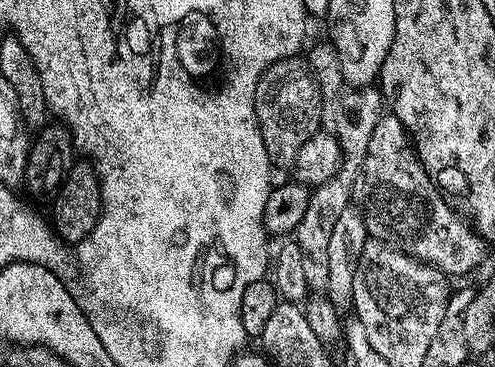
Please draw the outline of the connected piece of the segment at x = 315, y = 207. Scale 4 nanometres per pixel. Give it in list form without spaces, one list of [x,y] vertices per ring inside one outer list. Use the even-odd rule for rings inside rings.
[[[323,39],[309,49],[306,50],[308,53],[305,53],[305,60],[319,88],[321,129],[337,139],[343,156],[337,175],[311,189],[309,207],[293,234],[293,243],[301,251],[301,264],[308,290],[323,291],[329,283],[329,238],[333,235],[333,226],[341,211],[352,204],[355,180],[359,177],[361,163],[365,163],[365,151],[369,151],[369,135],[373,135],[373,127],[377,127],[385,115],[385,102],[378,88],[356,87],[345,83],[337,51],[330,40]]]

